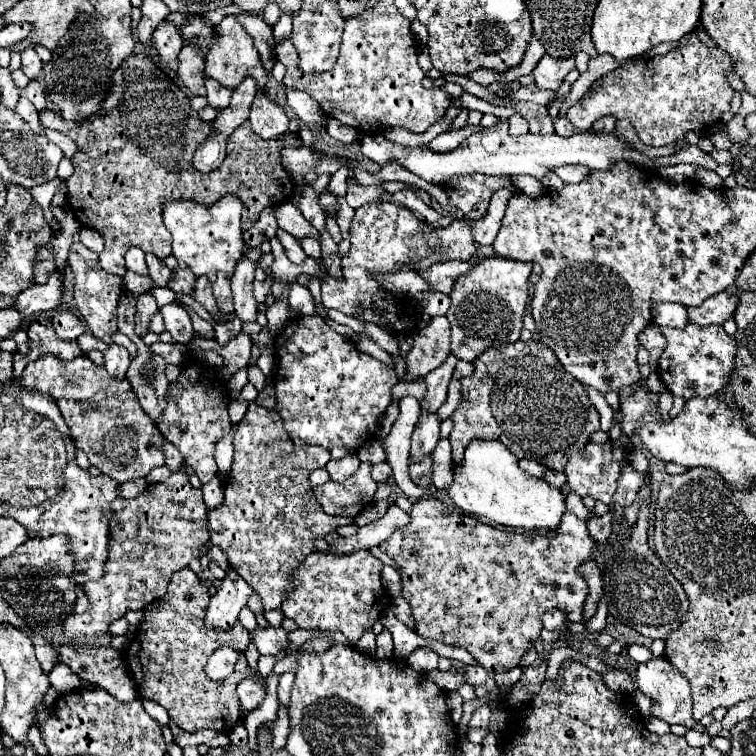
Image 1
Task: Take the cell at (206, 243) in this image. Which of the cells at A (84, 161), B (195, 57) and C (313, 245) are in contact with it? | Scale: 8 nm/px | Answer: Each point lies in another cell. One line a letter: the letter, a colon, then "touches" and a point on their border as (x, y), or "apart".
A: touches (200, 204)
B: apart
C: apart

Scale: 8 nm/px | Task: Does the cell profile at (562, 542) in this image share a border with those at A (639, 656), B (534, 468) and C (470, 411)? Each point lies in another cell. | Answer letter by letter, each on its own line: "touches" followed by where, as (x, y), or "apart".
A: apart
B: apart
C: apart

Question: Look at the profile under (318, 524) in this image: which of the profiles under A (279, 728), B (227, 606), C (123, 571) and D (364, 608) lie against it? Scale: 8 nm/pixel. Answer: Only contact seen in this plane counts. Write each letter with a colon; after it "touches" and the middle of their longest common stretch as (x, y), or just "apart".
A: apart
B: touches (244, 579)
C: touches (208, 527)
D: touches (291, 577)

